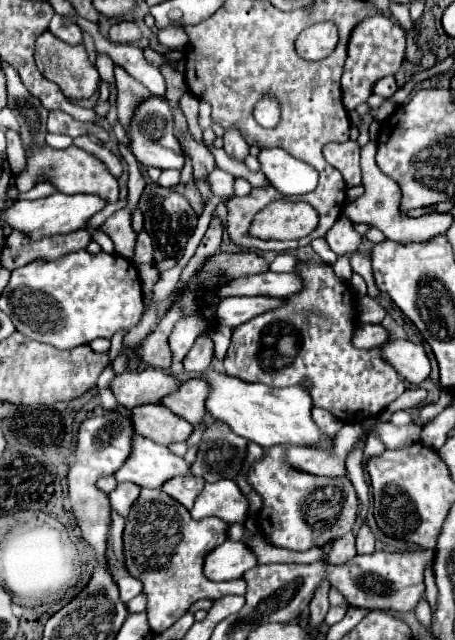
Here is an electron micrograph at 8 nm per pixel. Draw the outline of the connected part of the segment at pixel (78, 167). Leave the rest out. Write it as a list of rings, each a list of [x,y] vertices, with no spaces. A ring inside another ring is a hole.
[[[45,146],[43,150],[35,150],[29,160],[27,160],[27,172],[19,176],[19,184],[17,184],[17,190],[19,192],[27,192],[39,174],[47,174],[47,176],[53,176],[53,184],[57,186],[59,192],[65,192],[65,194],[97,194],[101,196],[107,204],[115,204],[119,202],[119,184],[117,180],[107,174],[105,166],[95,160],[95,156],[87,154],[85,150],[79,150],[77,146],[71,146],[67,150],[53,150],[49,146]]]

